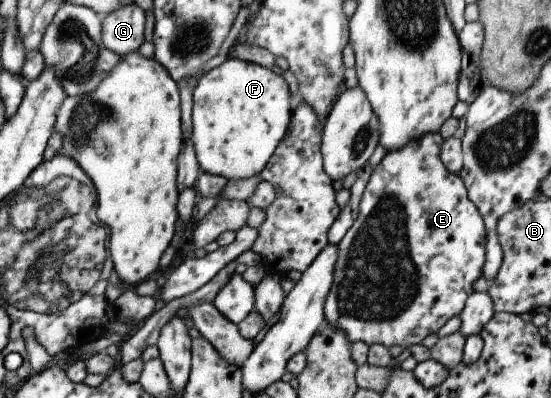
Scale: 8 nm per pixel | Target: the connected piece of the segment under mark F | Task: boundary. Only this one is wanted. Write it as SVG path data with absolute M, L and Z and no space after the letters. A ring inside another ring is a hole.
M228 58L205 73L193 91L192 134L202 173L247 180L261 175L291 125L289 83L270 68Z

